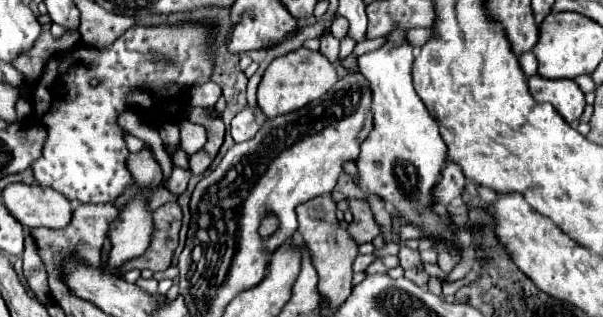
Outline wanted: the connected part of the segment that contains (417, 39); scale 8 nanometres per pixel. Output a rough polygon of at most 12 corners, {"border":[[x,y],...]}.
{"border":[[413,28],[407,32],[407,40],[415,48],[421,48],[431,28]]}

